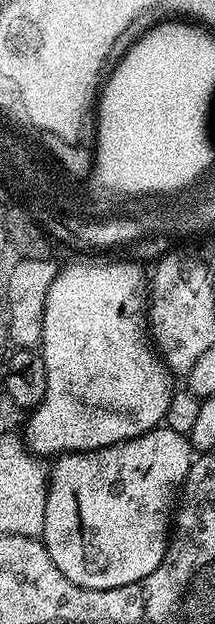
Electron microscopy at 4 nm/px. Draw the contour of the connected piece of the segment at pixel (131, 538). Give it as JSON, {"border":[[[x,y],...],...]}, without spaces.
{"border":[[[160,425],[152,431],[139,435],[137,438],[130,439],[127,442],[119,442],[117,445],[103,447],[101,450],[67,452],[66,455],[58,456],[54,460],[54,467],[52,465],[49,471],[45,525],[41,536],[43,543],[46,545],[46,551],[53,558],[53,563],[57,565],[57,569],[60,569],[61,573],[65,573],[65,577],[69,581],[73,581],[79,588],[93,589],[94,591],[104,591],[107,588],[119,588],[121,585],[135,584],[157,569],[167,552],[175,504],[183,481],[191,468],[192,458],[193,448],[188,436],[176,433],[166,425]]]}

